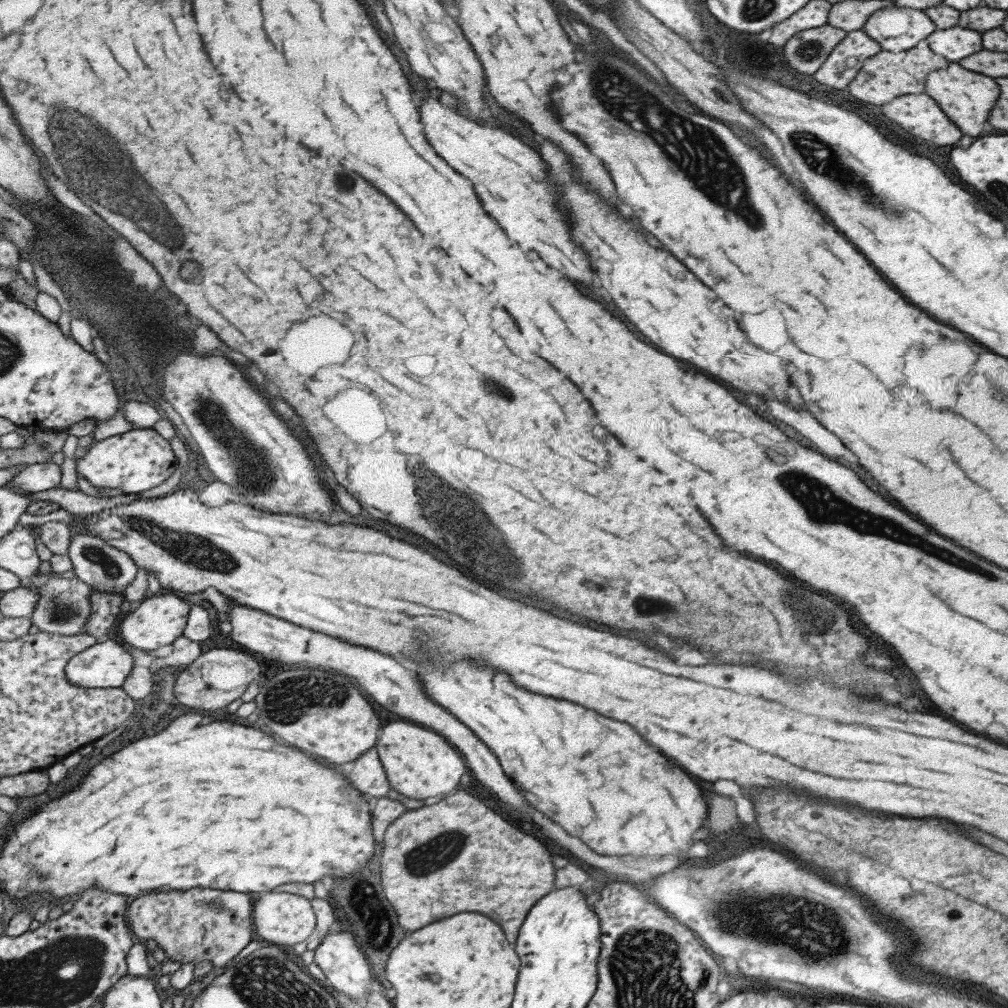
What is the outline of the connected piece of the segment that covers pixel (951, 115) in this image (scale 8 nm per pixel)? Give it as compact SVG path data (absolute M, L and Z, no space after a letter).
M953 62L945 70L929 72L929 76L925 78L923 92L931 96L937 102L937 106L945 112L945 116L967 136L979 136L983 132L983 122L987 120L987 114L999 96L997 84L991 78L963 70Z

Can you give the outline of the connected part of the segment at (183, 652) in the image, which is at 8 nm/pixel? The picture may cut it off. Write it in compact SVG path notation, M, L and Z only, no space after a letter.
M181 635L171 643L171 652L167 656L153 658L148 666L149 672L155 676L155 672L159 672L163 668L190 665L199 655L199 643Z

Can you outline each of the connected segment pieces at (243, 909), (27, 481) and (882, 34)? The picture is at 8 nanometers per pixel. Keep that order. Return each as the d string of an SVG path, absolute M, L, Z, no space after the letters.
M191 888L187 891L169 891L169 892L157 892L157 893L149 893L146 895L139 896L131 902L128 906L127 911L125 912L125 922L127 922L129 926L129 932L133 934L135 940L138 942L144 942L145 940L151 938L151 940L155 940L157 946L159 946L166 957L166 960L169 961L178 961L182 964L195 964L201 961L209 961L213 965L213 968L216 970L223 970L225 967L232 962L232 959L251 942L253 936L251 935L251 904L249 904L249 897L247 893L241 892L232 892L232 891L223 891L220 889L209 889L209 888Z
M50 460L23 465L21 472L17 472L12 480L4 487L10 490L24 490L24 492L37 493L59 485L61 468Z
M891 5L871 13L861 29L881 50L901 52L927 38L936 26L922 10Z

